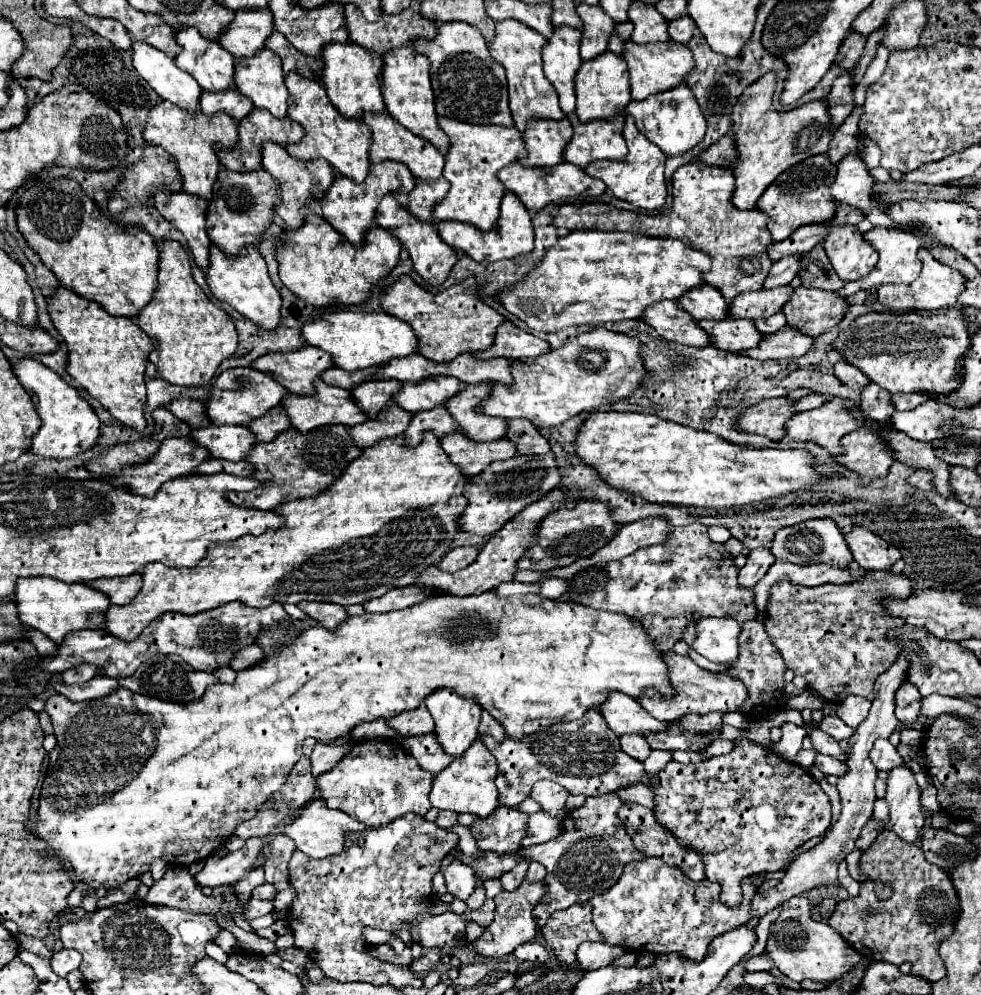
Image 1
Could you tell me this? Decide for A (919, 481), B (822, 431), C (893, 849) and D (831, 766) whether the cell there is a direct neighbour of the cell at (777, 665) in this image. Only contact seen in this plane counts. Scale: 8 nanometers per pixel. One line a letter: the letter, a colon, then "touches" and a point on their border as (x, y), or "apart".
A: apart
B: apart
C: apart
D: apart

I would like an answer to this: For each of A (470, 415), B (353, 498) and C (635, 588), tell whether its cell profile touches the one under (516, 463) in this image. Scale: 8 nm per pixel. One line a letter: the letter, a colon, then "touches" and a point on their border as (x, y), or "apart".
A: apart
B: touches (466, 505)
C: apart

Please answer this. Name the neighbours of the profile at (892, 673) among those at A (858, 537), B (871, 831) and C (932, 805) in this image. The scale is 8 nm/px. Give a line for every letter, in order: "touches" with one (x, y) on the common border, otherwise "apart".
A: apart
B: touches (860, 832)
C: apart

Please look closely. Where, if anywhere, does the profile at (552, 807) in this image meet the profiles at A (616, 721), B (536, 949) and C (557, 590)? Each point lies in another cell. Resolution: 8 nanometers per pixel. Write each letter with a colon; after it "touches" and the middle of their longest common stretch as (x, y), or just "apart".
A: apart
B: apart
C: apart

